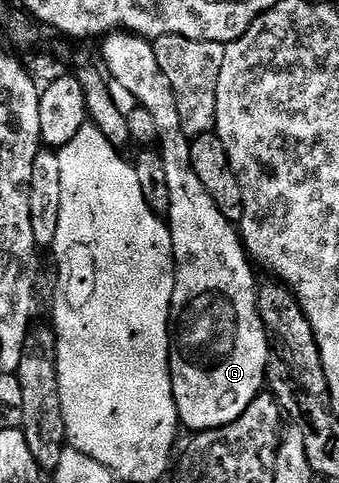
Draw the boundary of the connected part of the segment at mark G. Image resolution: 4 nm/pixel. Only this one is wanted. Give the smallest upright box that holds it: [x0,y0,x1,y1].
[100,30,269,433]

